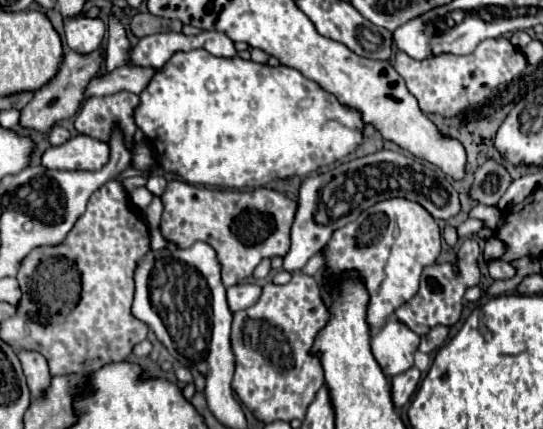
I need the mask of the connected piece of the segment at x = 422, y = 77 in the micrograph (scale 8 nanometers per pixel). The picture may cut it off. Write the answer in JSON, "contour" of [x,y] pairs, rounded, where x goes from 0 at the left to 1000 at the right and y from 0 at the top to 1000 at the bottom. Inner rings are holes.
{"contour":[[[919,86],[919,91],[893,91],[886,100],[886,114],[875,114],[867,128],[853,133],[808,128],[797,138],[764,142],[735,119],[724,156],[742,179],[753,217],[772,235],[775,259],[827,273],[875,249],[882,235],[901,231],[912,207],[956,179],[971,156],[971,138],[930,86]]]}

